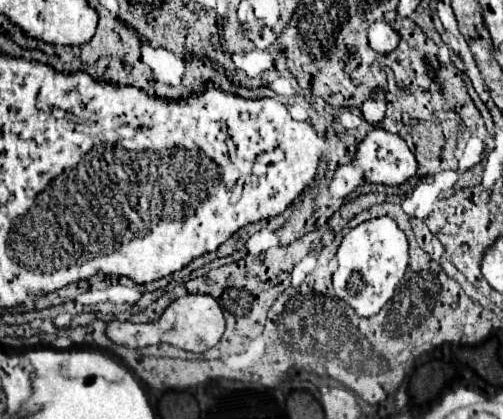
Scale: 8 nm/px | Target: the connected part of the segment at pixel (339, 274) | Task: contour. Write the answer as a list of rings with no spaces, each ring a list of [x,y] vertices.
[[[370,219],[348,233],[348,239],[344,239],[338,247],[336,259],[338,267],[332,277],[334,293],[346,301],[360,317],[374,317],[394,297],[396,287],[408,269],[408,239],[404,231],[398,229],[394,219]]]

